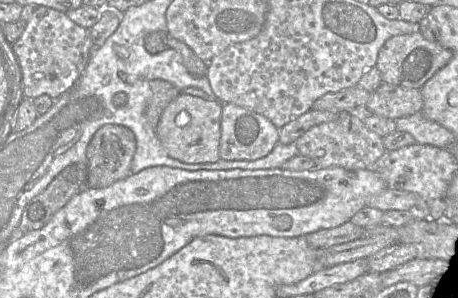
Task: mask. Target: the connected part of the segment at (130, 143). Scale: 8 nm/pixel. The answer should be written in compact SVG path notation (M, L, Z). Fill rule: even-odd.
M117 124L99 128L86 150L88 187L105 188L131 175L135 151L135 135L129 128Z

